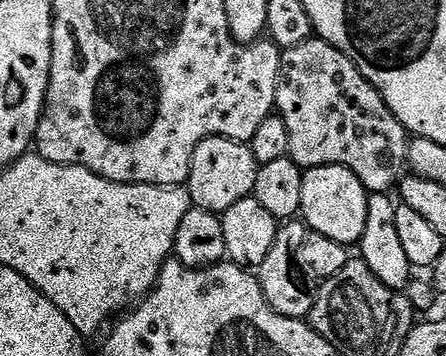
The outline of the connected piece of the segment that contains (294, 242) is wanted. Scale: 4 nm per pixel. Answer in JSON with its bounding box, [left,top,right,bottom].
[257,221,317,320]

